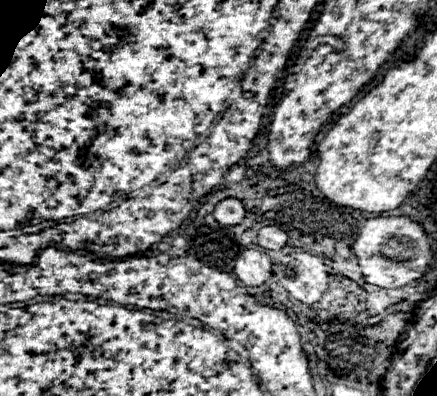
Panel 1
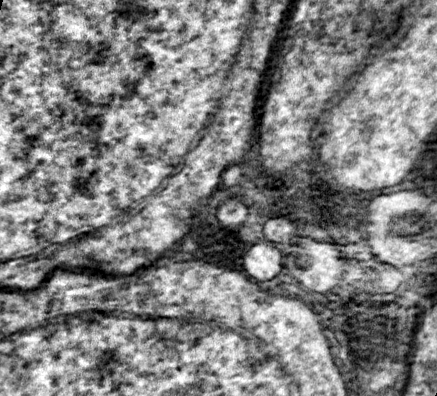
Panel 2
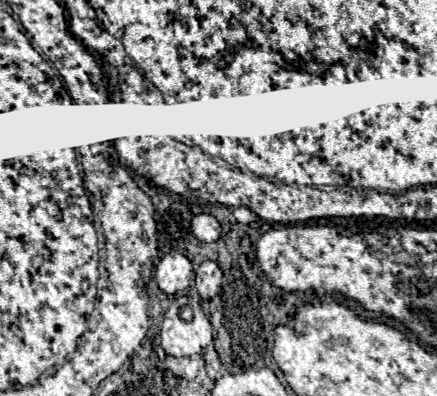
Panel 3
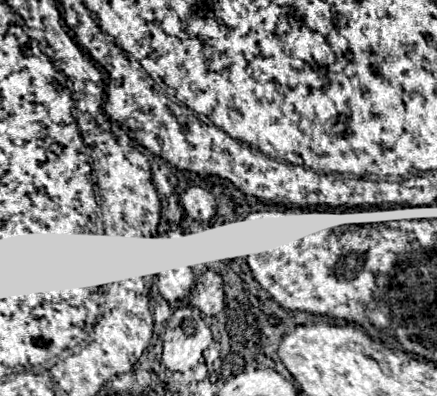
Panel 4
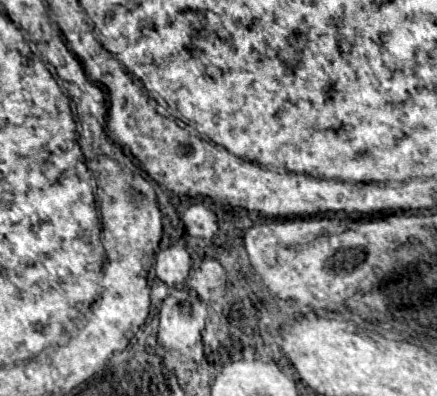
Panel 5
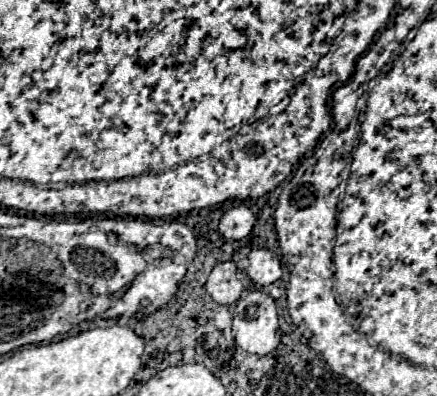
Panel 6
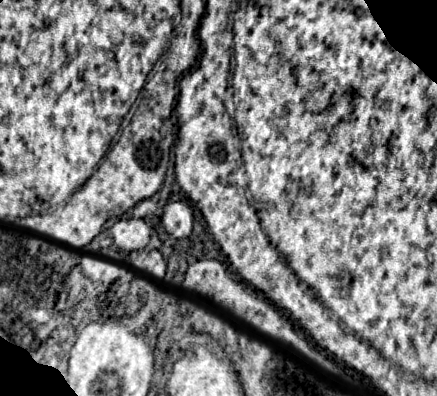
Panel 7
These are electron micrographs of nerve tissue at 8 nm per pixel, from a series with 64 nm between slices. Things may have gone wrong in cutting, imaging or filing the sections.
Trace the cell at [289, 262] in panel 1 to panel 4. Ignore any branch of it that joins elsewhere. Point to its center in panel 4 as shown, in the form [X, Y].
[187, 339]

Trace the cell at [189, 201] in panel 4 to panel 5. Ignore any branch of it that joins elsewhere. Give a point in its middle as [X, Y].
[201, 223]

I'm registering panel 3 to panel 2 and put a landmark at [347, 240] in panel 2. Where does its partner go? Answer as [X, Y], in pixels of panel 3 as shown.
[220, 350]

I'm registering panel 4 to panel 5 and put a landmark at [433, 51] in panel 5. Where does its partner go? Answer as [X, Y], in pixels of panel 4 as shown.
[430, 26]

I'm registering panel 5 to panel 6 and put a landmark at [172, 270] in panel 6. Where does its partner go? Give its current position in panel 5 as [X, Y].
[264, 270]

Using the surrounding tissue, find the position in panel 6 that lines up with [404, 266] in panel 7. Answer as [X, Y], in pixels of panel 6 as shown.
[38, 110]

